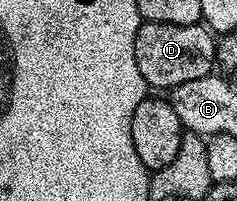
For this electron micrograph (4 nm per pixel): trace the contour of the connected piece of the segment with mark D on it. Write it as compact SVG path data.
M140 21L135 41L137 68L141 68L141 76L145 76L152 91L170 92L177 84L185 84L188 80L201 80L201 76L216 69L216 45L216 35L203 24L182 26Z

